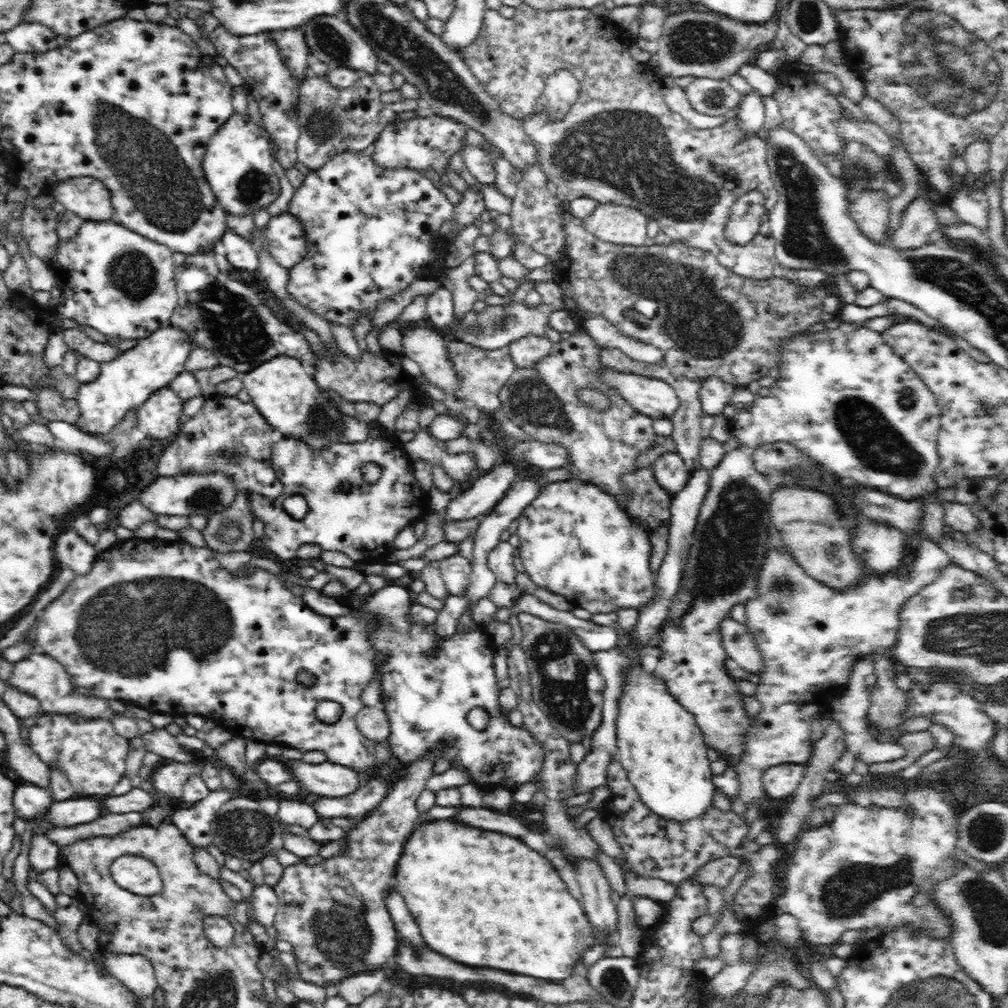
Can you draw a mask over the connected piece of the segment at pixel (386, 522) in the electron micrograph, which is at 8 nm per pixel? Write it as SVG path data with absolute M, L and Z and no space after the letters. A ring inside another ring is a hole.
M378 426L378 429L383 433L382 437L378 437L373 439L369 435L366 435L364 439L361 439L358 442L346 443L346 442L322 442L319 445L316 445L310 437L306 434L299 434L299 431L289 431L288 434L281 434L280 438L276 440L276 442L272 443L272 454L271 460L273 461L273 465L275 467L275 471L277 477L282 481L283 484L283 494L274 502L274 504L268 504L268 501L262 497L262 495L256 494L255 492L251 492L250 490L246 490L244 492L244 497L248 499L248 503L250 503L250 508L254 513L255 518L258 520L262 520L264 522L264 534L262 536L263 543L268 547L274 554L280 557L283 560L292 560L292 558L297 558L297 551L303 544L315 543L319 544L324 551L339 551L344 554L348 554L352 560L356 562L365 563L368 560L371 560L377 556L386 556L386 554L391 554L394 550L394 541L396 535L402 530L406 529L410 526L413 526L418 520L423 520L428 514L433 512L434 508L431 505L431 496L430 493L426 492L424 488L420 487L416 476L414 475L413 462L411 460L410 455L406 451L406 447L402 444L397 437L397 432L387 433ZM368 462L372 462L372 464L378 464L380 466L380 478L376 480L376 482L366 482L366 478L364 478L364 472L362 472L362 468L368 464ZM294 494L299 494L303 496L308 505L308 511L304 518L296 519L290 516L290 514L286 513L284 508L281 506L281 502L285 497L292 496Z

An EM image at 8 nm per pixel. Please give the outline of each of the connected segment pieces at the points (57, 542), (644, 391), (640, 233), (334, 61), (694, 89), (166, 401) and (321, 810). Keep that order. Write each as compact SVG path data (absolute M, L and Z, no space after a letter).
M68 526L62 527L56 534L52 550L56 560L62 562L66 568L72 568L76 575L84 574L97 556L96 550L88 544L88 541L74 530L70 530Z
M610 369L604 374L604 379L622 390L632 407L654 419L670 418L681 406L675 387L663 380L617 373Z
M597 202L586 216L584 226L606 242L640 246L648 240L650 218L636 207L616 202Z
M316 16L301 24L298 30L304 37L304 44L308 47L310 56L324 62L331 69L348 66L354 69L364 69L368 71L368 74L375 72L378 58L373 48L345 16Z
M695 77L684 90L694 110L712 116L738 106L741 96L726 79Z
M171 385L152 390L137 410L137 427L149 438L163 439L176 432L184 401Z
M372 778L358 786L351 794L330 797L325 795L306 796L315 814L321 818L358 818L376 809L380 800L389 792L392 785L384 780Z

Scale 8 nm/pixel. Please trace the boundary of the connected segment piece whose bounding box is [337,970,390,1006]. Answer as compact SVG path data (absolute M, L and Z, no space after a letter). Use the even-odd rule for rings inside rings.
M384 970L376 973L360 973L356 977L341 981L338 986L338 996L342 997L349 1006L359 1005L368 998L368 995L376 994L381 988L388 987L390 982L382 974Z

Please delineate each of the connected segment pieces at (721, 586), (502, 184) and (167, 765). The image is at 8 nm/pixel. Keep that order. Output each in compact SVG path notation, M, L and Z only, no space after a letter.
M728 445L720 462L710 471L709 489L697 515L680 572L679 596L690 598L692 594L692 598L683 609L679 610L679 613L676 611L670 614L659 629L660 642L655 647L660 650L660 657L650 675L653 680L658 680L664 685L664 689L676 699L676 702L692 713L703 734L706 747L715 750L719 757L724 759L728 769L734 771L747 757L747 734L755 718L752 719L752 710L748 710L748 694L740 692L738 679L728 675L728 670L730 666L734 667L734 663L723 645L722 624L732 619L730 612L736 604L746 605L748 601L754 601L759 596L756 578L760 574L760 562L764 562L771 551L767 539L769 530L773 527L768 514L772 485L763 474L754 469L751 450L739 445Z
M484 138L482 150L488 154L492 160L492 168L496 172L494 178L494 188L502 193L502 196L513 199L517 193L517 184L521 179L519 170L507 159L507 156L491 140Z
M162 761L154 767L154 772L149 778L154 785L154 789L163 796L179 800L183 794L183 785L188 776L193 773L200 774L201 769L198 763L182 763L177 761Z

